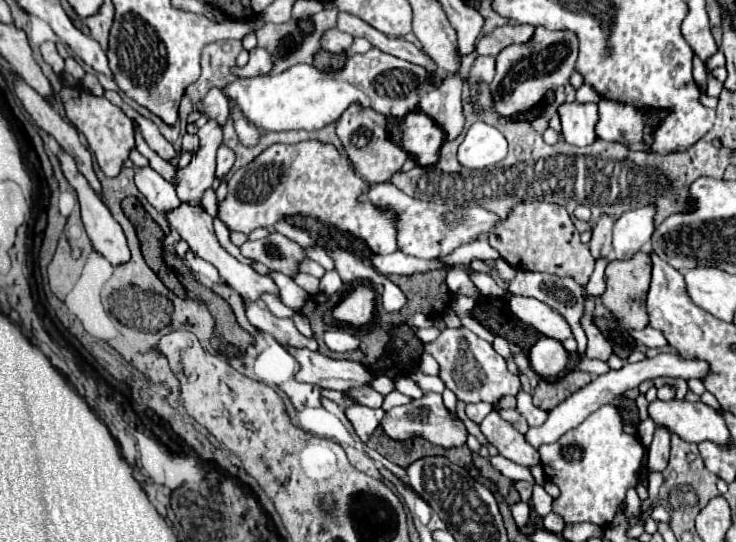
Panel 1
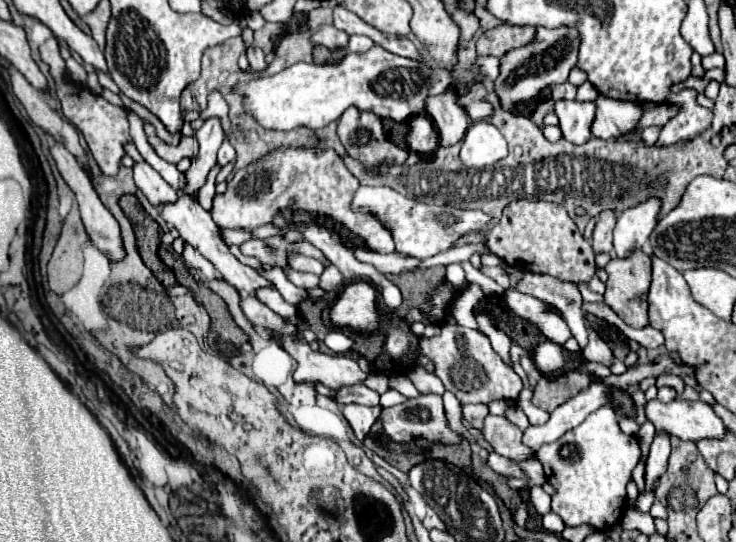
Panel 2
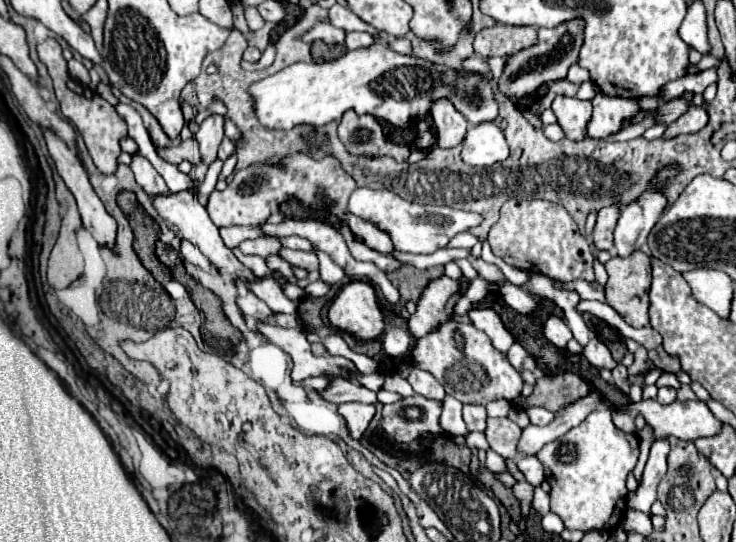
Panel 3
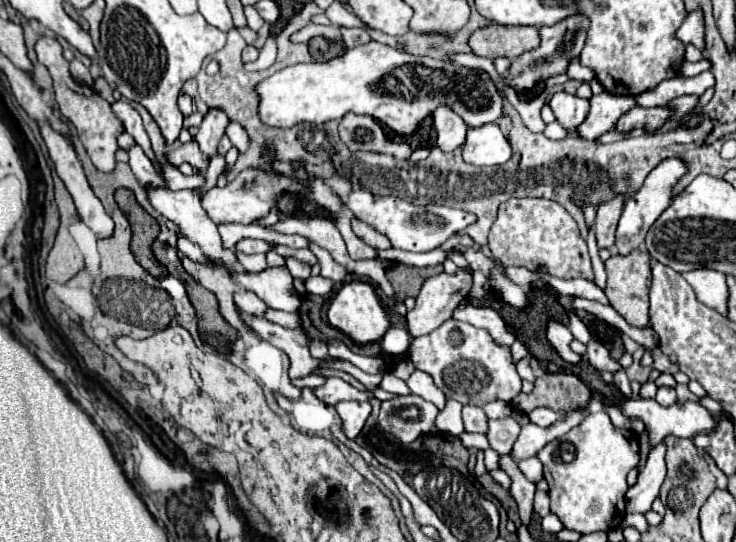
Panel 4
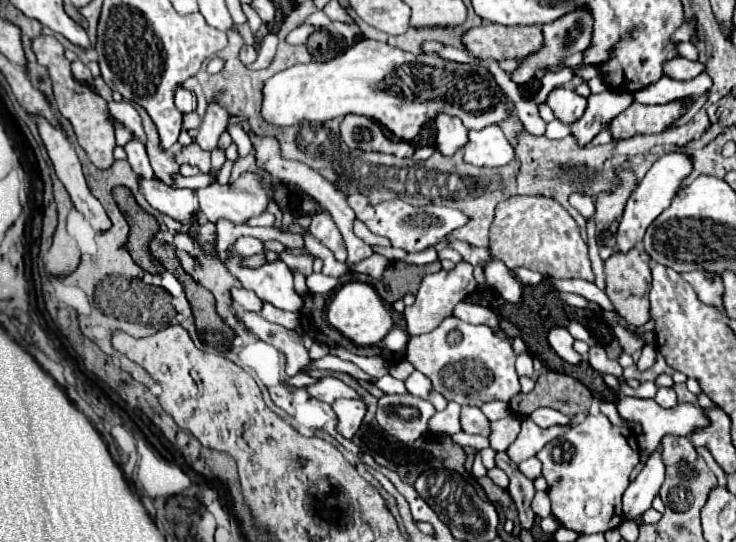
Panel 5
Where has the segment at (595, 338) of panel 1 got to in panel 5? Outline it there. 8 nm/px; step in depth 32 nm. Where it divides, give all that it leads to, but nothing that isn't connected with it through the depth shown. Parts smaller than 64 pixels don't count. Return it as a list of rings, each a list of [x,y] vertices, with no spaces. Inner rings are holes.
[[[592,344],[592,348],[590,348],[590,366],[600,374],[612,374],[616,378],[622,376],[622,366],[616,360],[610,360],[606,356],[604,348],[596,346],[596,344]]]

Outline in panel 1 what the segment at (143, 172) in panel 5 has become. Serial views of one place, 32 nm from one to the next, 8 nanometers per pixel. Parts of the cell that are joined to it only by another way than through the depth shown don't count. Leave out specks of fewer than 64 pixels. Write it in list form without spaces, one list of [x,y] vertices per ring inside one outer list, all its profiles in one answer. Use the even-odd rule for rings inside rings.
[[[142,166],[136,170],[136,186],[146,196],[146,200],[160,212],[166,212],[168,208],[176,208],[180,204],[176,190],[170,182],[166,182],[156,170],[150,166]]]

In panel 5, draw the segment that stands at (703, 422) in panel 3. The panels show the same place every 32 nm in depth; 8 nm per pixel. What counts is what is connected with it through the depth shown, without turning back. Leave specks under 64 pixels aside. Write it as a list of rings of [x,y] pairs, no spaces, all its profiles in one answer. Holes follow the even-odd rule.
[[[620,396],[616,402],[618,414],[624,422],[628,424],[640,424],[642,432],[638,434],[638,446],[640,446],[640,464],[634,468],[634,472],[630,474],[630,482],[632,482],[644,468],[646,460],[650,458],[652,452],[656,452],[656,448],[660,446],[660,440],[666,434],[676,434],[676,436],[690,436],[696,428],[702,428],[704,424],[708,424],[708,418],[704,416],[704,410],[700,406],[694,404],[676,404],[674,408],[660,408],[654,400],[642,400],[642,398],[634,398],[634,396]]]

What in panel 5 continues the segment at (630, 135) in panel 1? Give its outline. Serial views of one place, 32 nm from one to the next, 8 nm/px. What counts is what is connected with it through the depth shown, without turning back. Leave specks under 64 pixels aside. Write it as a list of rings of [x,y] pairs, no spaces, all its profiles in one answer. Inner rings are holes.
[[[606,90],[600,94],[590,94],[582,118],[570,126],[572,136],[578,140],[578,146],[588,144],[602,130],[602,124],[612,120],[612,116],[618,116],[624,108],[628,108],[628,104],[632,104],[632,94],[628,92]]]

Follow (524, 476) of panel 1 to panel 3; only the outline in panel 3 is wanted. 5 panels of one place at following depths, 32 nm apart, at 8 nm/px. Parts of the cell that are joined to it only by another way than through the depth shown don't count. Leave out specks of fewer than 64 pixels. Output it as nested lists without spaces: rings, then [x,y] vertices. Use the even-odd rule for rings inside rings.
[[[486,450],[486,468],[490,472],[504,472],[504,458],[500,454],[496,454],[494,450]]]

